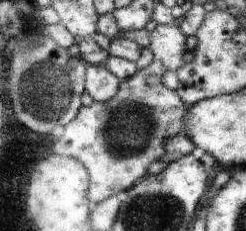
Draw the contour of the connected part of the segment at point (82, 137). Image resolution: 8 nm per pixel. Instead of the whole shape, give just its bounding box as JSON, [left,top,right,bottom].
[55,23,189,205]

